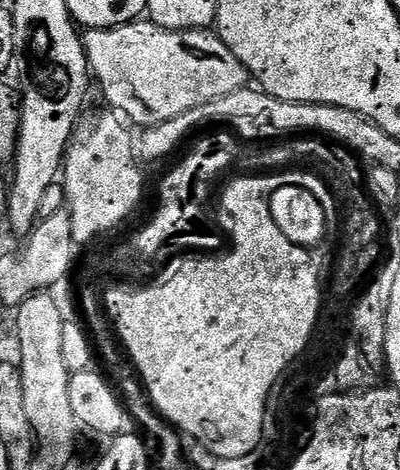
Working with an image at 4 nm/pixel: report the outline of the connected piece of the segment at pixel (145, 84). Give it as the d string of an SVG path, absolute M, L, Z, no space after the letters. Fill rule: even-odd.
M137 21L105 31L88 31L83 40L91 74L95 82L96 79L100 82L105 97L113 103L109 104L129 120L132 118L140 129L157 127L159 123L192 111L202 103L221 99L235 91L243 91L250 83L250 76L242 61L234 57L232 50L212 29L168 31L151 21Z

